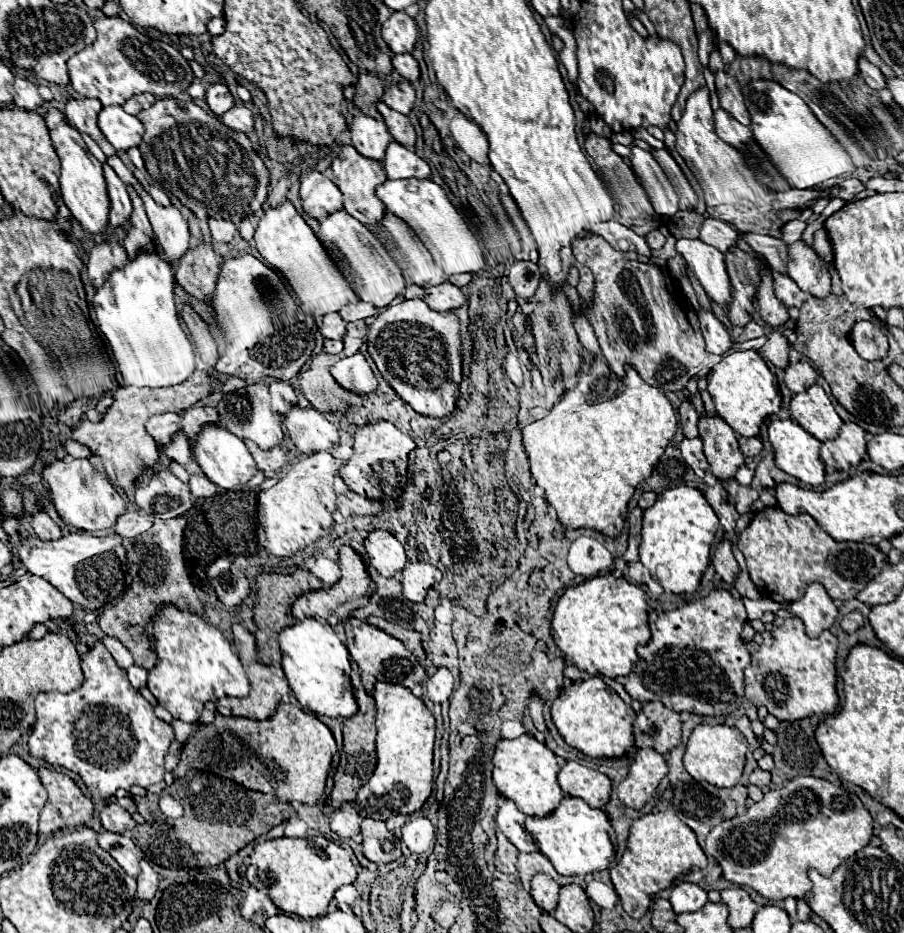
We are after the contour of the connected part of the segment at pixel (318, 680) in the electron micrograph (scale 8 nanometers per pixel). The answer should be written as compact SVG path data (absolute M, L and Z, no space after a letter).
M308 618L284 628L278 634L278 644L282 652L284 674L302 708L330 718L350 718L358 712L350 684L350 654L330 624L320 624L318 620Z

